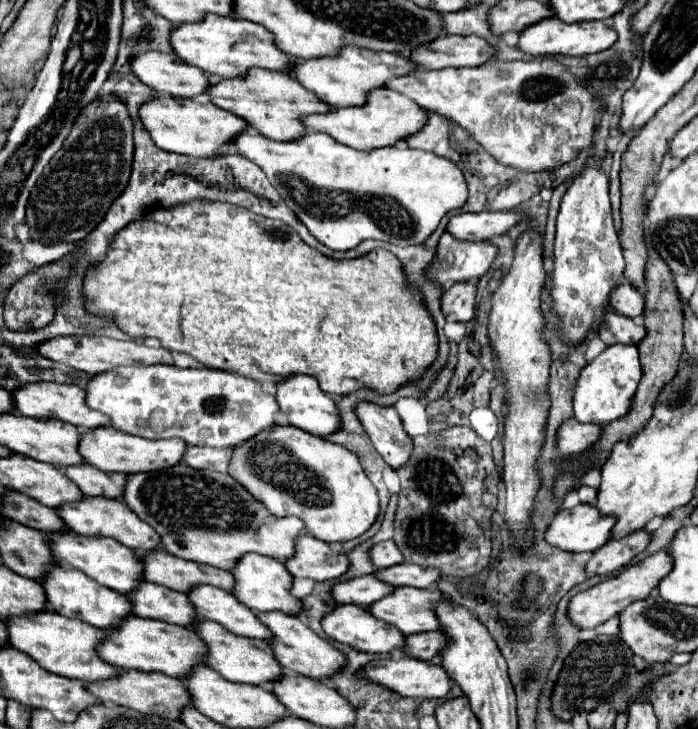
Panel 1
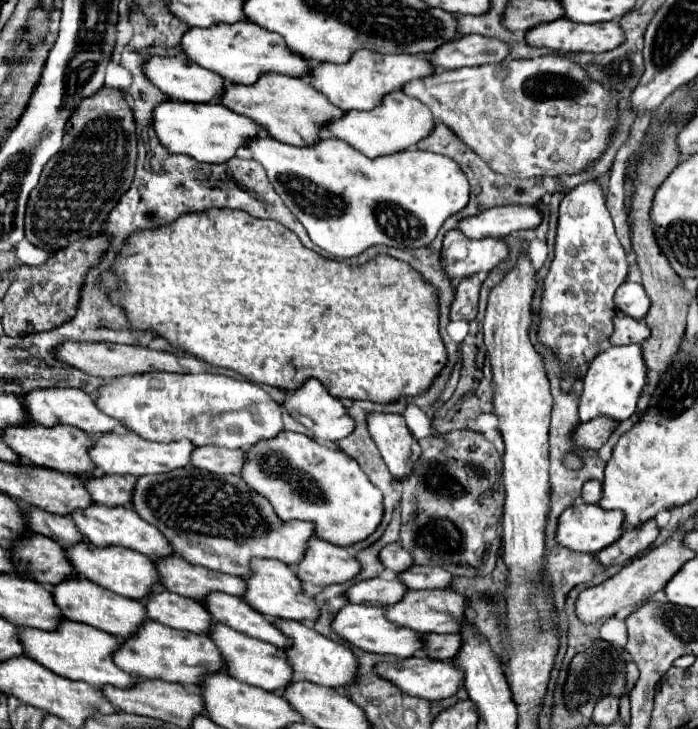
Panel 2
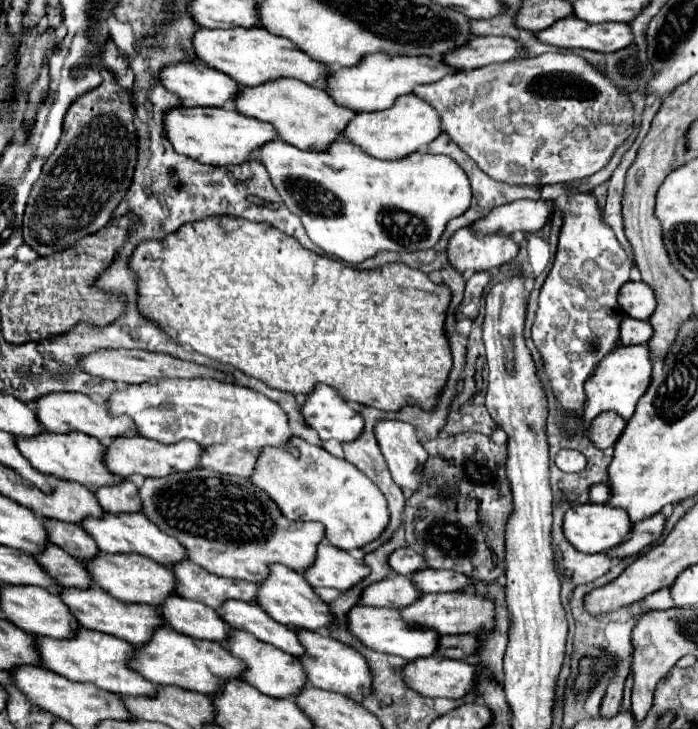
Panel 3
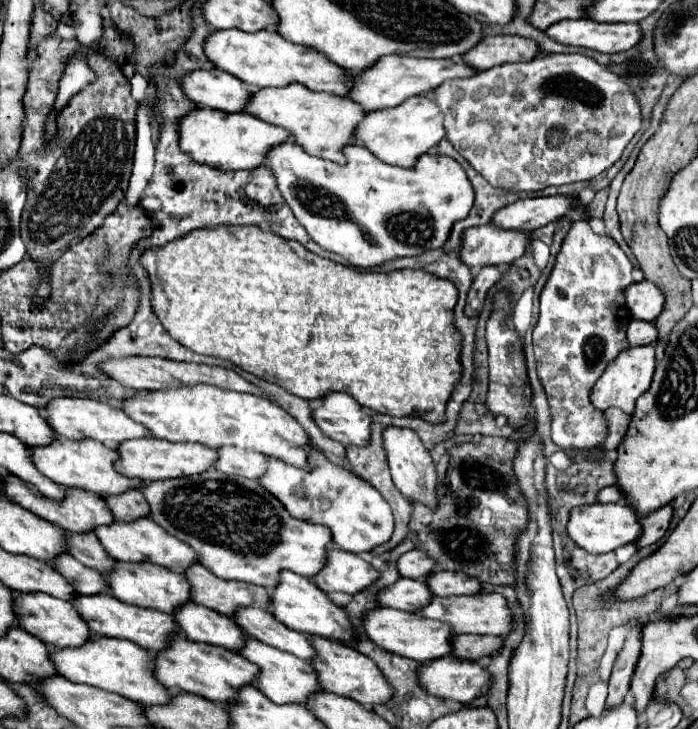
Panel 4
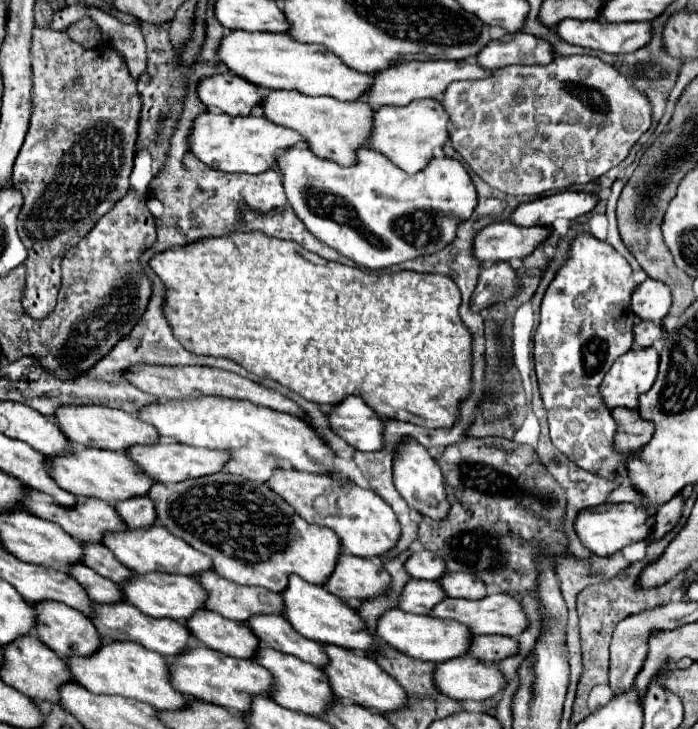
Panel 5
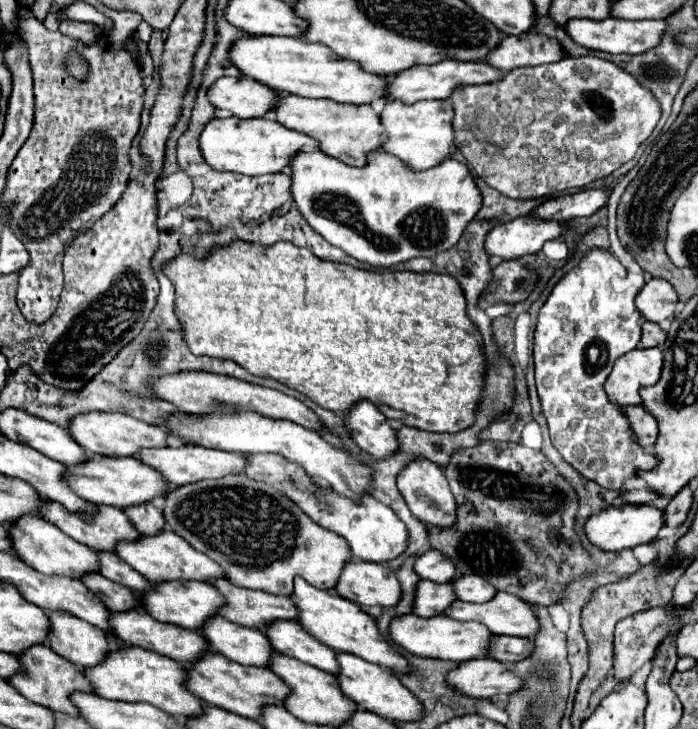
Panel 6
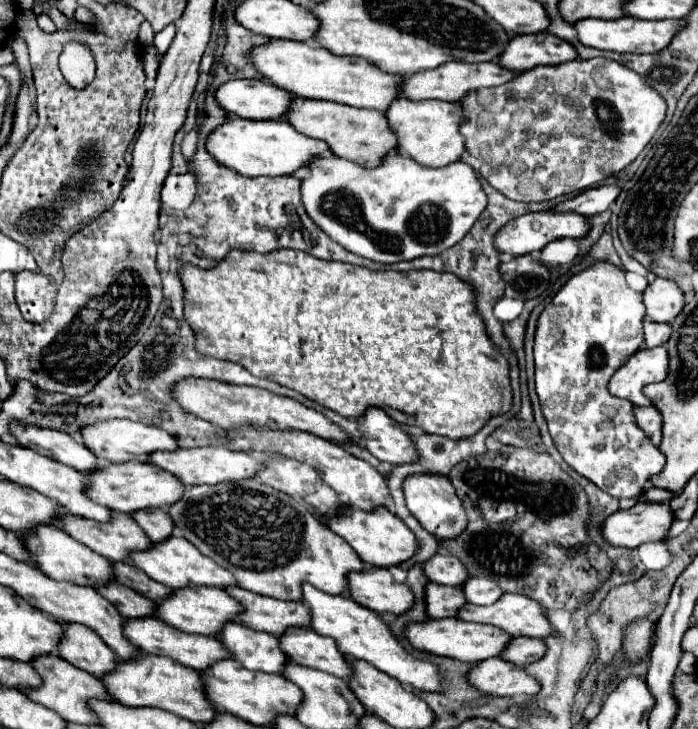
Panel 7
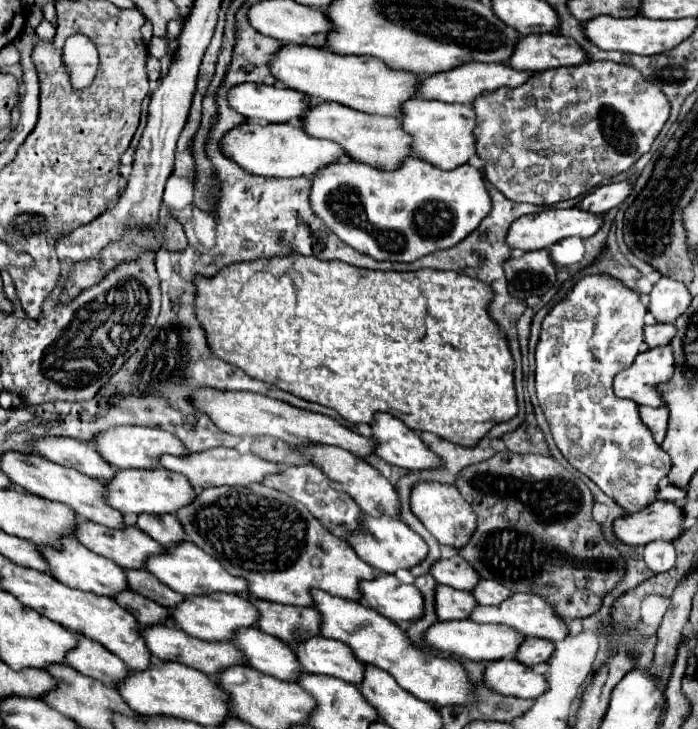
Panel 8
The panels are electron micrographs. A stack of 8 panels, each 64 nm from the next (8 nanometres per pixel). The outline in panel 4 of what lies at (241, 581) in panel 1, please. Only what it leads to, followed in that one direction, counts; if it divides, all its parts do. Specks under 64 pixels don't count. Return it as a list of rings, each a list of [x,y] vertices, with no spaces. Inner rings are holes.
[[[290,570],[280,572],[278,584],[270,594],[270,612],[276,616],[276,620],[280,620],[292,630],[312,634],[312,636],[336,638],[342,642],[352,640],[352,626],[348,624],[346,612],[340,606],[332,604],[316,584],[312,584],[308,578],[296,572],[290,572]]]

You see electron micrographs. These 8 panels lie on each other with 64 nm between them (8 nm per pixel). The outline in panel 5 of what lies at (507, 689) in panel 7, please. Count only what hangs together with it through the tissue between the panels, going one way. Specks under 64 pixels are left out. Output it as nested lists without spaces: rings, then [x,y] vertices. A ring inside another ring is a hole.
[[[460,656],[436,664],[432,684],[448,698],[454,700],[486,700],[496,696],[504,686],[504,676],[498,668],[486,666],[470,656]]]

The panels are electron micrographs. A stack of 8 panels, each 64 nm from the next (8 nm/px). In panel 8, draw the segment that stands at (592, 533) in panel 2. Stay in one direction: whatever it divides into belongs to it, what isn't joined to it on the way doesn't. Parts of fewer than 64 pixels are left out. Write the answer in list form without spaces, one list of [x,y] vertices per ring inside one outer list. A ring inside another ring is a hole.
[[[656,500],[634,514],[624,514],[614,520],[614,536],[628,546],[644,546],[654,540],[674,540],[682,534],[682,508]]]

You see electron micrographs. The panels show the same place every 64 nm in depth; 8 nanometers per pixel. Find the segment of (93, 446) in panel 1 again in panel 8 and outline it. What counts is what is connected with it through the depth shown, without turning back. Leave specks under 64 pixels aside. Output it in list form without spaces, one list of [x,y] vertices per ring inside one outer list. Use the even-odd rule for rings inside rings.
[[[224,446],[208,448],[208,450],[202,450],[202,452],[188,452],[184,456],[164,454],[164,456],[160,456],[160,466],[164,466],[166,470],[184,474],[188,478],[188,482],[196,488],[196,492],[202,490],[202,488],[208,488],[208,486],[222,486],[222,484],[240,486],[240,484],[262,482],[262,478],[266,474],[272,474],[272,472],[280,470],[280,466],[274,464],[274,462],[266,462],[266,460],[262,460],[262,458],[250,454],[250,452],[248,454],[240,454],[238,450],[224,448]]]

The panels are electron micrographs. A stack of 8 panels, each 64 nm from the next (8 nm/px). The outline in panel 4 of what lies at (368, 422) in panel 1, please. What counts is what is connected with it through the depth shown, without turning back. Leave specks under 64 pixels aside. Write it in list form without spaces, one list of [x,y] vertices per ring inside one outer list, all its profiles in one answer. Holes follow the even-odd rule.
[[[388,426],[382,432],[384,440],[384,450],[388,456],[392,480],[396,488],[410,500],[410,502],[422,502],[428,504],[430,508],[436,506],[436,470],[430,458],[430,452],[424,448],[422,440],[418,434],[410,428],[398,428],[398,426]]]

